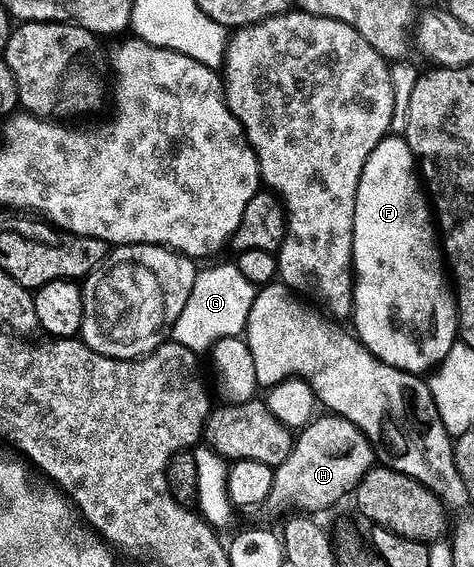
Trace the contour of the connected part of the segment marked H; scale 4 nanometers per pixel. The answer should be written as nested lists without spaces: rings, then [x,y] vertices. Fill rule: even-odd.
[[[327,413],[322,416],[318,416],[298,434],[294,451],[290,453],[289,459],[276,466],[272,491],[257,511],[261,520],[279,517],[293,508],[296,508],[296,512],[305,515],[319,515],[317,513],[335,506],[345,495],[350,496],[357,490],[361,479],[376,466],[377,458],[374,446],[355,424],[349,423],[344,417],[337,417],[334,414]]]

